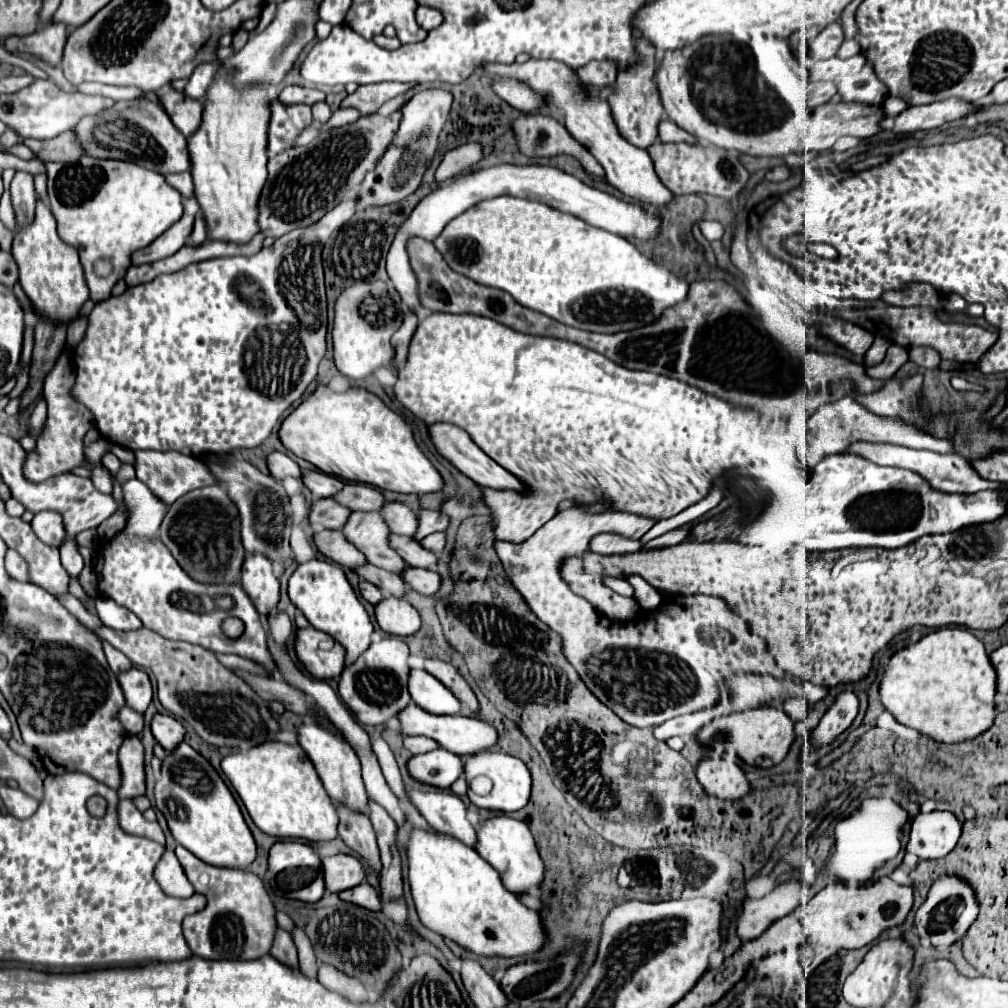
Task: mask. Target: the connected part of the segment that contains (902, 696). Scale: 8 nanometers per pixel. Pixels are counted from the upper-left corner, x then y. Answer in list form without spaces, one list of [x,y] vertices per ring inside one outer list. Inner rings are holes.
[[[939,628],[935,632],[929,632],[927,636],[919,638],[915,644],[909,644],[901,650],[897,650],[885,664],[885,670],[883,670],[883,678],[881,678],[881,686],[879,686],[879,698],[881,698],[881,704],[885,706],[887,712],[893,714],[893,718],[899,722],[899,724],[905,724],[909,728],[915,728],[919,730],[921,734],[937,740],[937,742],[947,742],[947,744],[953,744],[953,742],[963,742],[963,740],[969,740],[969,738],[975,738],[977,734],[985,732],[991,724],[993,724],[993,716],[995,716],[995,670],[989,662],[989,656],[983,648],[983,642],[977,640],[969,630],[961,630],[961,628]]]

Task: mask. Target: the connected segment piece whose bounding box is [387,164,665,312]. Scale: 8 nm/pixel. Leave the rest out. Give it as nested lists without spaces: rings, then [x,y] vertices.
[[[497,164],[473,174],[465,174],[465,176],[457,176],[445,184],[441,184],[439,188],[435,188],[431,194],[427,194],[417,208],[409,214],[409,218],[399,226],[397,236],[391,244],[391,250],[387,254],[387,274],[389,280],[393,282],[395,290],[399,292],[403,304],[407,310],[417,312],[421,308],[421,300],[419,300],[419,282],[417,276],[409,264],[409,252],[407,252],[407,244],[411,238],[423,238],[433,242],[443,228],[461,212],[469,210],[473,204],[489,200],[489,198],[497,198],[499,194],[511,194],[517,198],[527,198],[527,200],[537,200],[537,202],[545,202],[551,208],[557,208],[561,212],[569,212],[581,220],[585,220],[591,226],[603,228],[611,234],[623,236],[623,238],[633,238],[633,240],[641,240],[641,242],[649,242],[655,240],[661,230],[665,228],[665,220],[655,214],[655,212],[647,212],[645,208],[641,208],[639,204],[631,204],[625,200],[619,200],[603,190],[597,190],[593,186],[583,184],[581,180],[577,180],[575,176],[553,168],[553,166],[515,166],[515,164]]]

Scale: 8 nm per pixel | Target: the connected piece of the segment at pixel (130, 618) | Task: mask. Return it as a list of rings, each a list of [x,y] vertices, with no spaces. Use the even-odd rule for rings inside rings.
[[[105,596],[97,598],[95,610],[101,622],[113,630],[127,632],[127,630],[137,630],[143,626],[141,620],[133,612],[127,612],[127,608],[119,608],[119,604],[115,604],[113,600],[107,600]]]

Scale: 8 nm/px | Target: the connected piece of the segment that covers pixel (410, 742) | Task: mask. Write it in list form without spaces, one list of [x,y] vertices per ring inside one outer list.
[[[405,736],[403,742],[411,754],[425,754],[425,752],[431,752],[439,746],[435,740],[425,738],[425,736]]]

